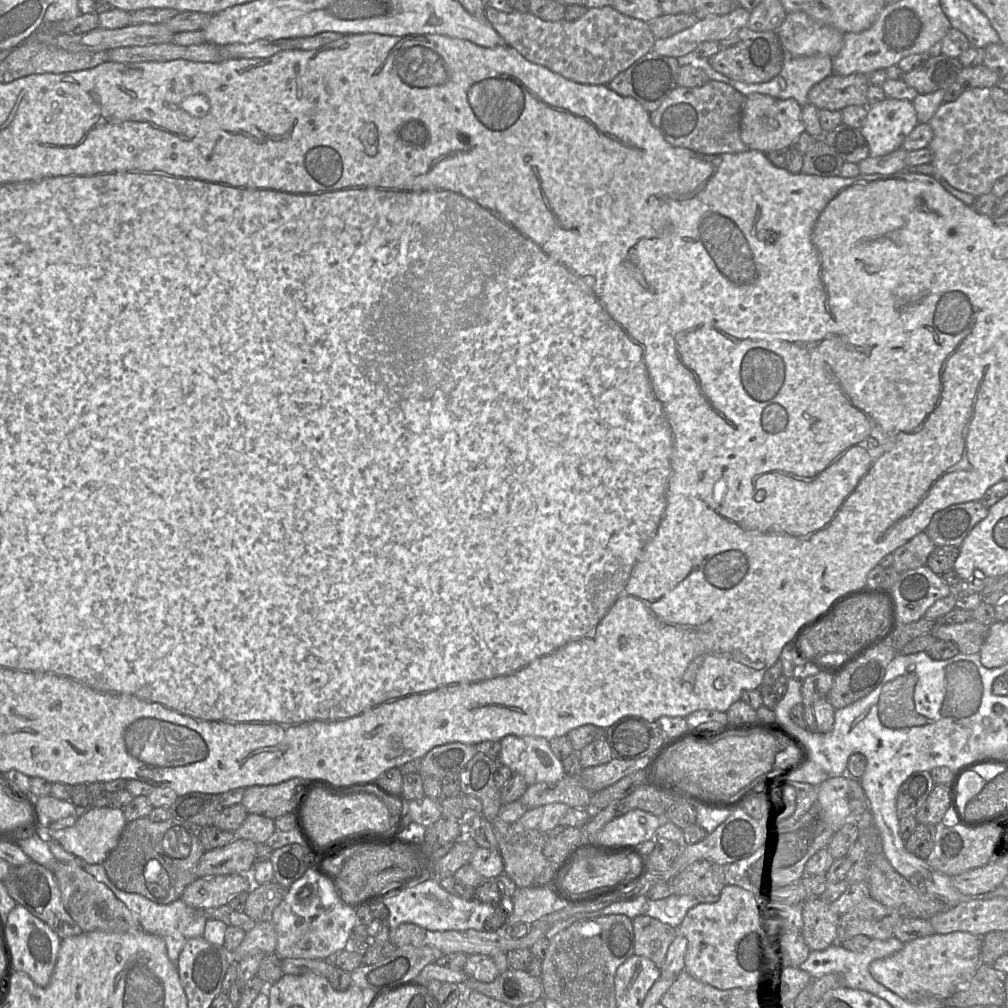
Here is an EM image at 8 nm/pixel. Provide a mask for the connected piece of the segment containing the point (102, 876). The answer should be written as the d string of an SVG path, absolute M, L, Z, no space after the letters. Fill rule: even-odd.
M76 857L75 862L87 873L91 874L98 882L103 883L117 899L122 901L130 911L137 915L144 932L157 935L165 941L167 956L172 963L177 963L179 955L189 939L203 936L207 921L203 914L205 909L189 907L181 898L166 905L157 904L140 894L119 890L109 880L102 864L88 864L79 857Z

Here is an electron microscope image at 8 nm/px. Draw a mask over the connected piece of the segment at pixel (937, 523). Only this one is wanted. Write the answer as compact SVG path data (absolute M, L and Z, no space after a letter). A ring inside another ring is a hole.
M980 501L951 505L936 512L925 532L935 546L959 547L973 527L988 514Z

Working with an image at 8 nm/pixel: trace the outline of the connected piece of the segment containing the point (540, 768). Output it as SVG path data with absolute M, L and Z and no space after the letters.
M507 735L500 740L498 763L508 766L514 774L521 775L528 786L541 782L557 782L566 775L562 761L552 752L544 737Z

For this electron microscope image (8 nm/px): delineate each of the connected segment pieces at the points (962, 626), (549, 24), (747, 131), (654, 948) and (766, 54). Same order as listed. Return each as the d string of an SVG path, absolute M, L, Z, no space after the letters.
M974 619L963 623L934 626L930 634L937 640L954 642L962 654L976 654L988 635L989 626Z
M486 5L486 20L503 39L504 44L517 50L527 60L542 65L567 79L583 84L607 85L620 72L629 68L634 62L650 52L656 40L648 22L629 17L613 6L592 7L574 21L543 20L532 13L505 13Z
M751 93L745 98L740 121L740 137L747 150L769 153L788 149L792 142L805 131L802 121L802 106L793 98L778 99L772 96Z
M638 915L632 922L635 937L634 953L650 959L661 969L669 946L678 934L678 928L647 915Z
M744 27L718 42L718 52L709 58L709 63L716 71L732 80L747 84L764 83L781 72L783 46L776 31L754 31Z

